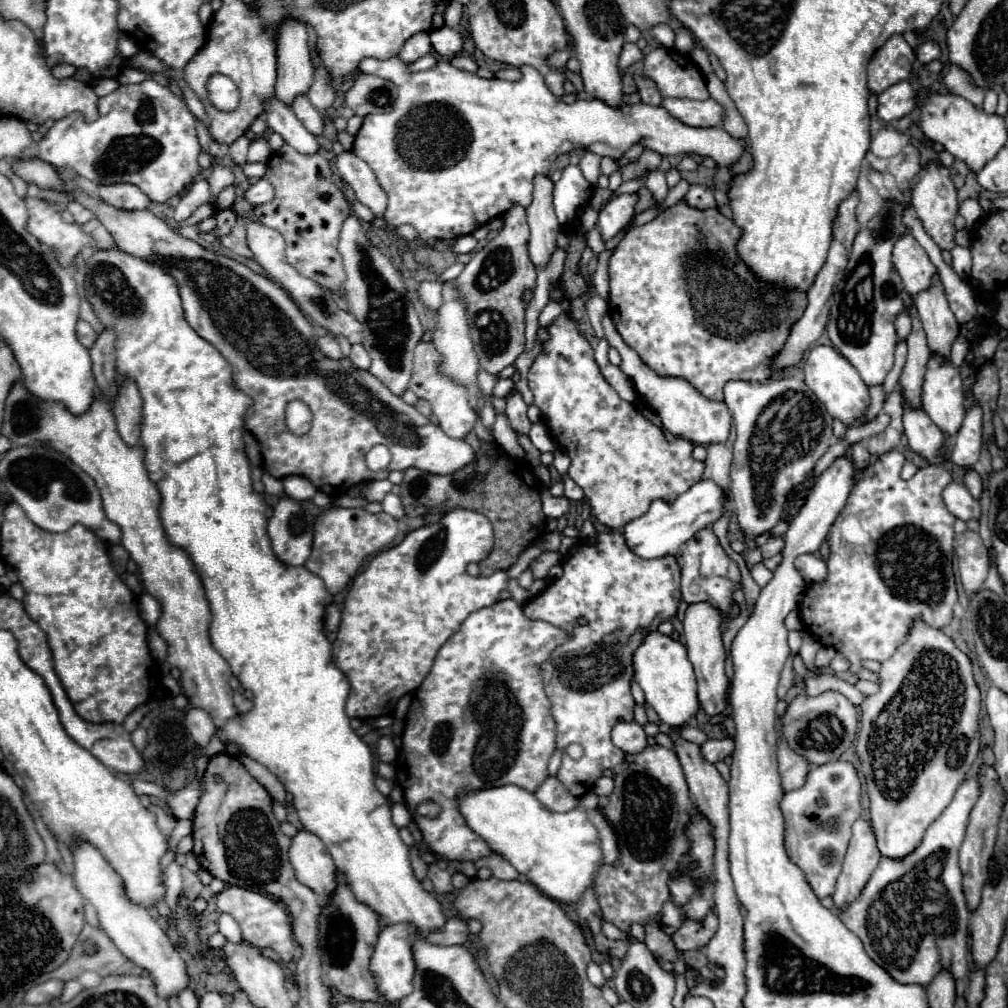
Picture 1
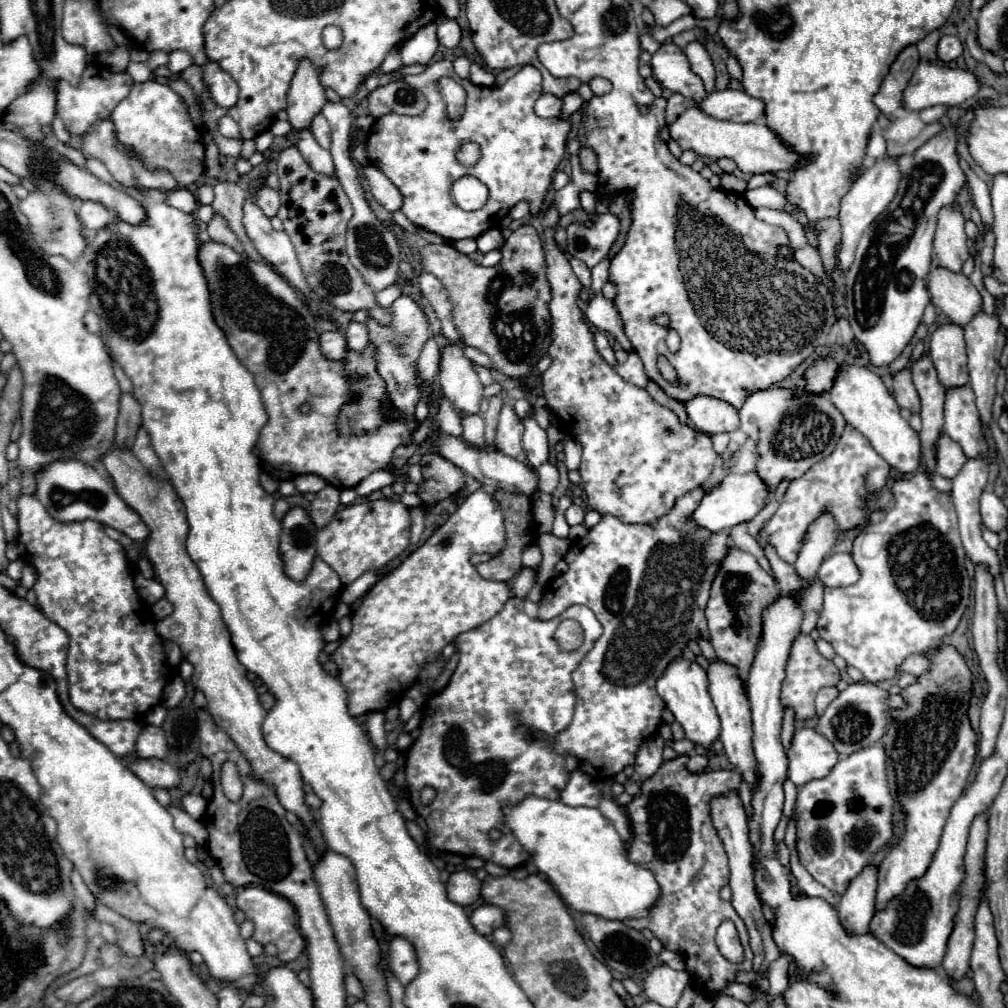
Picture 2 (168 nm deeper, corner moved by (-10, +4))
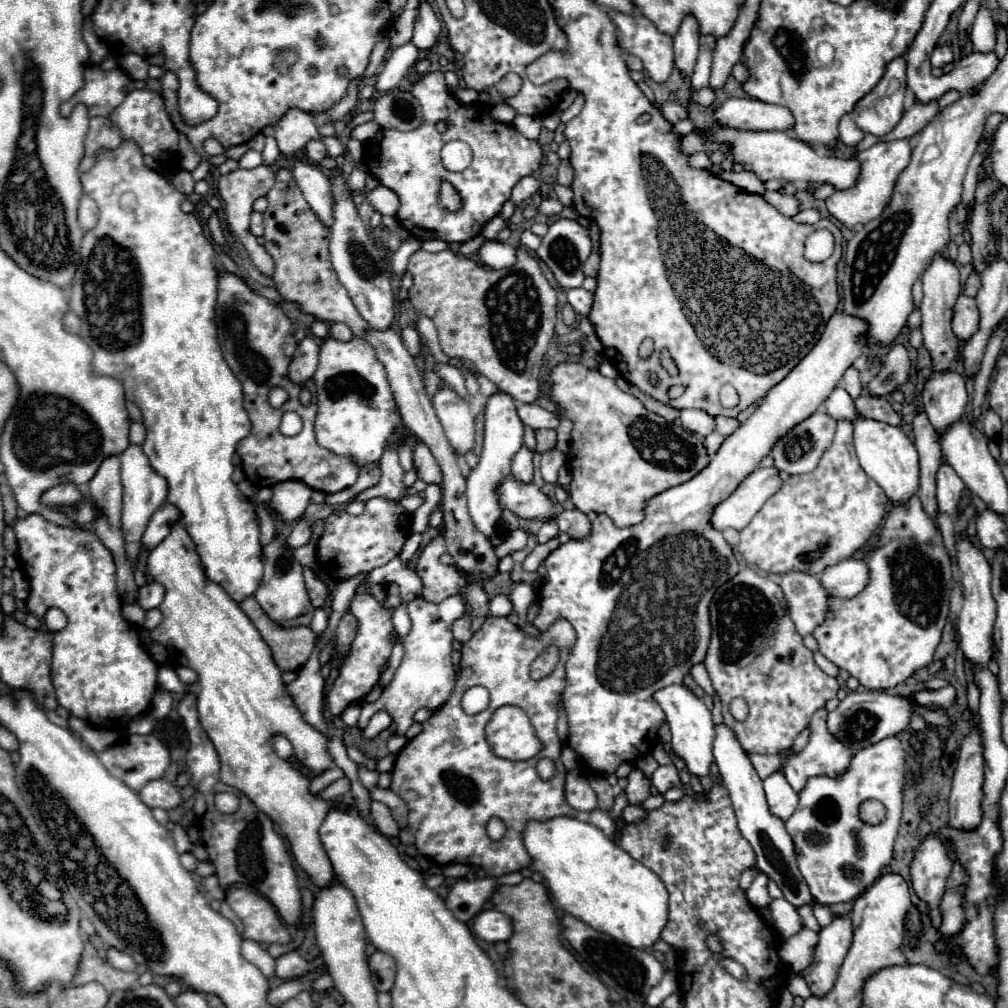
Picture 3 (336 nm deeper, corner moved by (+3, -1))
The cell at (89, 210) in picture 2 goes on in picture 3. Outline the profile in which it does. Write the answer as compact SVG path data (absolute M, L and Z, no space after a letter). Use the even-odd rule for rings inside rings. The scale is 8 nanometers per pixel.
M83 196L79 204L79 224L83 230L91 230L97 224L97 204L89 198Z

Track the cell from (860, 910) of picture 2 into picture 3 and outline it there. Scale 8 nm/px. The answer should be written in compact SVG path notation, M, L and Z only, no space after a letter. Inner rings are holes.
M849 914L835 918L829 926L819 932L819 944L815 950L815 960L807 966L801 976L807 980L813 996L823 998L835 984L835 976L843 964L853 938L853 924Z

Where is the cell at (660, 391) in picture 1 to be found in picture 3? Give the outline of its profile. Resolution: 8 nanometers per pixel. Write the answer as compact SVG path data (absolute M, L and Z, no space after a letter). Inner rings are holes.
M681 410L681 422L683 422L683 428L687 428L699 436L707 436L715 430L715 418L707 416L707 412L699 412L699 410Z

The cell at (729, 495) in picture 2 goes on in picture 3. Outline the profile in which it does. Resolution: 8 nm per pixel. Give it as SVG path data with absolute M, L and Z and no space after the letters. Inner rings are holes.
M775 466L755 470L725 502L715 508L711 524L717 530L743 530L761 506L781 488L781 484L783 482Z

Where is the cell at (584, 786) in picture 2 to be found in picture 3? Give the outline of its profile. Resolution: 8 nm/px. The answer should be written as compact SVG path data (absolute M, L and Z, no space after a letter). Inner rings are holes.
M571 770L567 774L565 784L565 798L575 810L591 812L597 808L597 796L589 784L589 780L583 776L581 770Z

